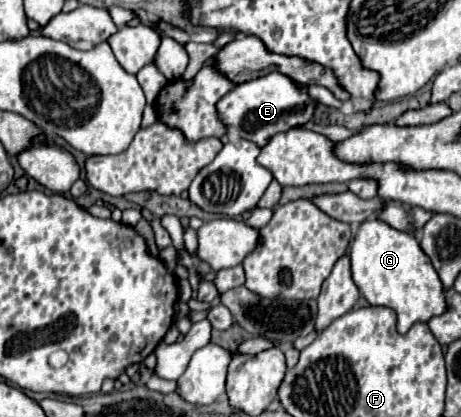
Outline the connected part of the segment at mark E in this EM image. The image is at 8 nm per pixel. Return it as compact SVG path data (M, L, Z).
M270 72L256 80L238 84L216 104L218 118L228 128L236 128L240 138L264 146L274 134L286 132L298 124L310 122L314 116L314 102L308 98L306 90L296 88L296 84L280 72Z

